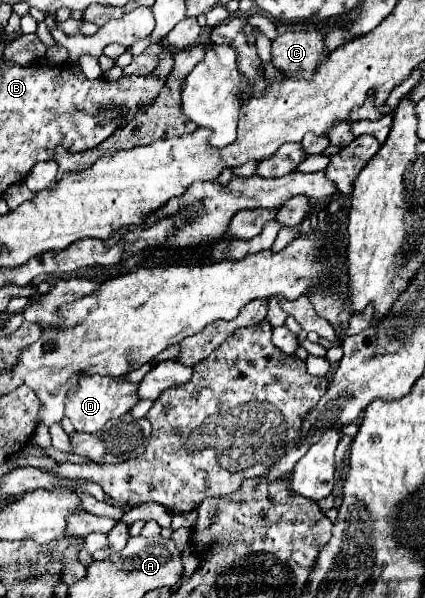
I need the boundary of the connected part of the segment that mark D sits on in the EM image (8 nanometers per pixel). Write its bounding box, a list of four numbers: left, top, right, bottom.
[65,374,139,432]

